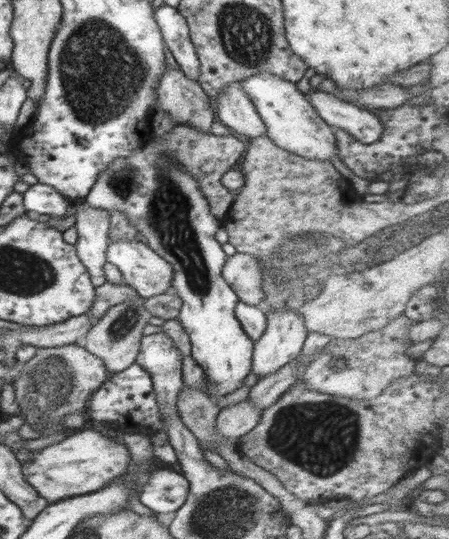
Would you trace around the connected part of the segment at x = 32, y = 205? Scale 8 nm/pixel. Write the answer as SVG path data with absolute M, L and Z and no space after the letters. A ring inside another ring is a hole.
M33 184L23 194L25 211L32 215L49 215L51 218L60 218L67 212L71 200L59 195L56 188L48 184Z

